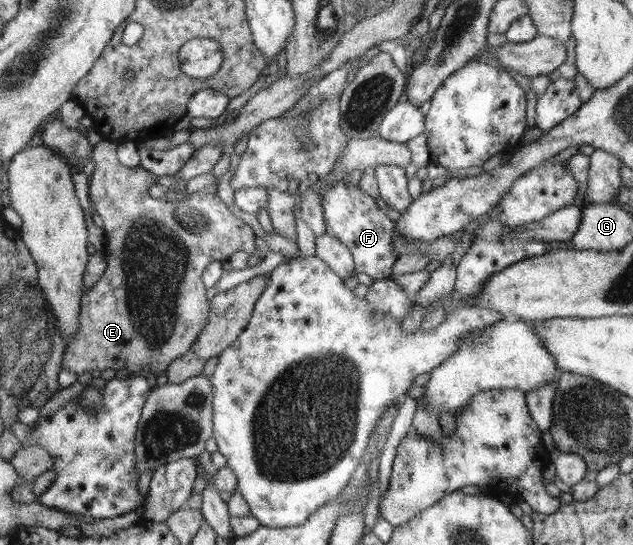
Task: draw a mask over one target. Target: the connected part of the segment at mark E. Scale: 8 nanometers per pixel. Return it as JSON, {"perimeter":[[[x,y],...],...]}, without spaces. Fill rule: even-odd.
{"perimeter":[[[104,138],[94,139],[94,148],[90,158],[94,161],[94,171],[89,176],[89,197],[94,210],[101,216],[104,233],[107,238],[107,242],[103,248],[103,253],[106,256],[106,270],[101,279],[97,280],[91,289],[86,289],[83,297],[81,297],[81,313],[79,313],[79,329],[77,329],[77,335],[71,339],[71,343],[67,345],[67,349],[64,350],[62,358],[62,368],[73,372],[77,375],[81,373],[93,372],[99,370],[101,373],[104,370],[112,369],[120,371],[127,369],[133,377],[144,377],[148,373],[154,374],[156,377],[163,375],[167,367],[171,364],[171,361],[183,357],[187,351],[191,349],[191,345],[195,343],[195,339],[199,337],[199,333],[205,329],[207,325],[207,319],[209,319],[209,311],[211,311],[210,301],[206,297],[206,287],[203,285],[201,279],[202,273],[205,271],[207,265],[213,261],[228,261],[230,255],[233,255],[237,249],[243,249],[245,253],[249,255],[254,254],[258,248],[255,245],[255,233],[250,226],[245,224],[241,218],[237,218],[229,211],[225,202],[221,200],[217,195],[212,193],[199,193],[194,192],[187,198],[180,195],[177,199],[171,198],[154,198],[149,194],[149,186],[156,183],[156,179],[152,177],[153,173],[142,168],[140,165],[136,168],[129,168],[119,163],[118,156],[116,155],[116,149],[118,141],[105,140]]]}

